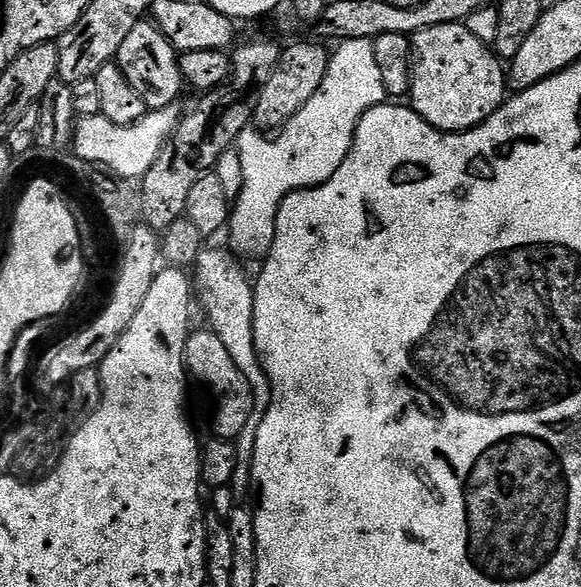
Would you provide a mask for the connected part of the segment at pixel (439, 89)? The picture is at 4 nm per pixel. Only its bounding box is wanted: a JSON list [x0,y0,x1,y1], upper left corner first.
[408,23,508,132]

